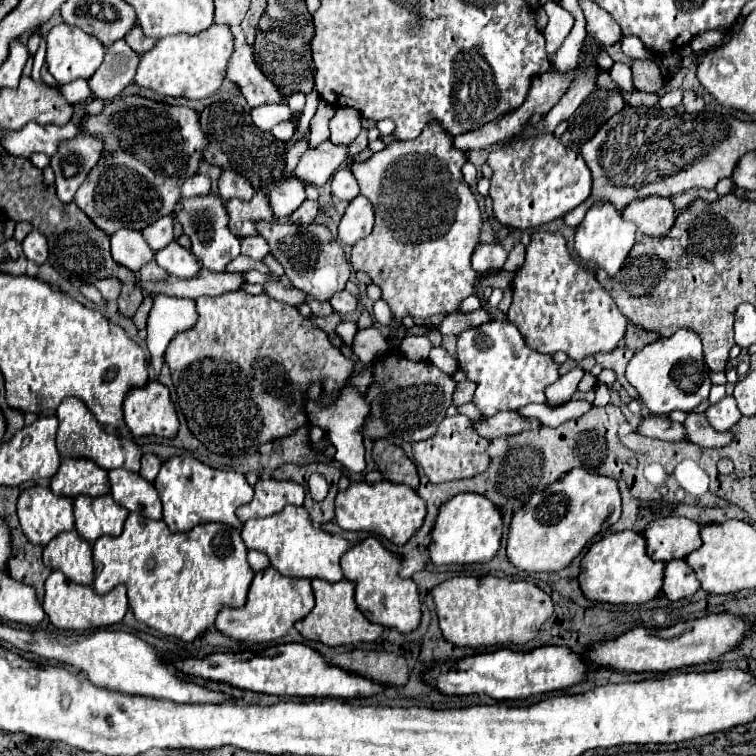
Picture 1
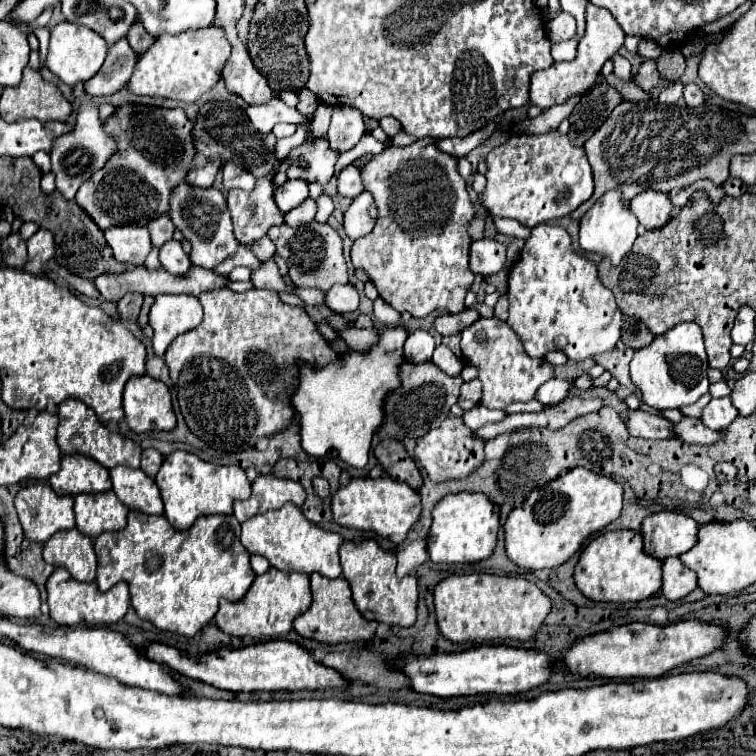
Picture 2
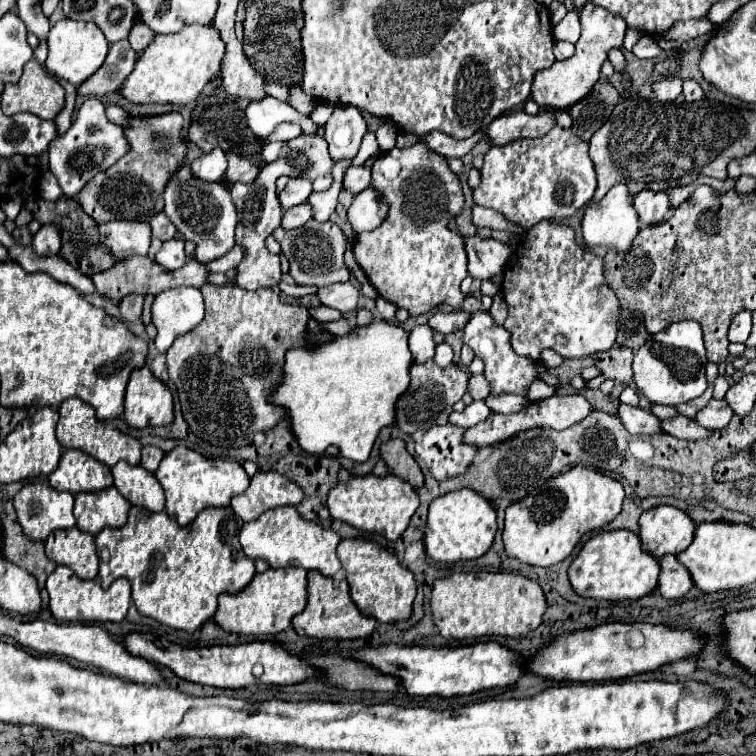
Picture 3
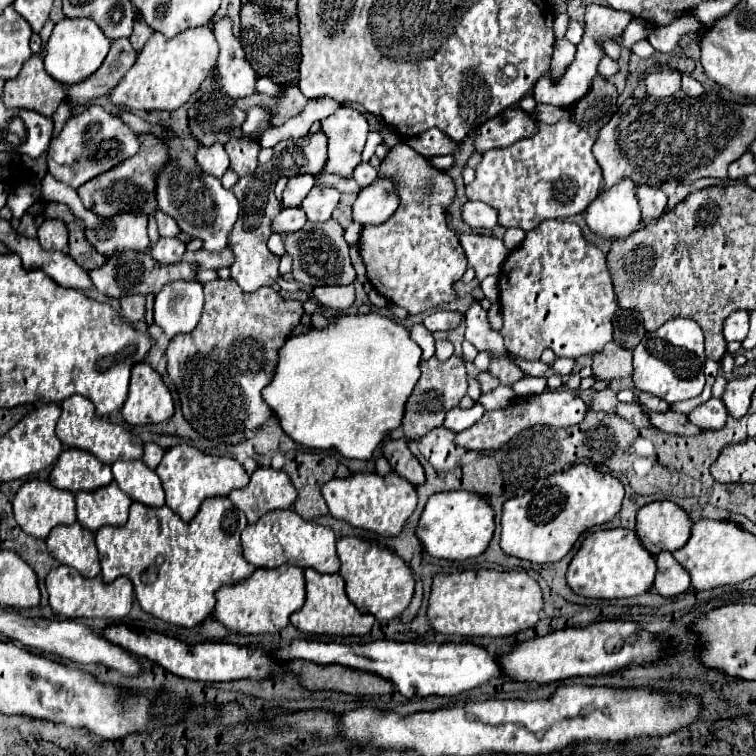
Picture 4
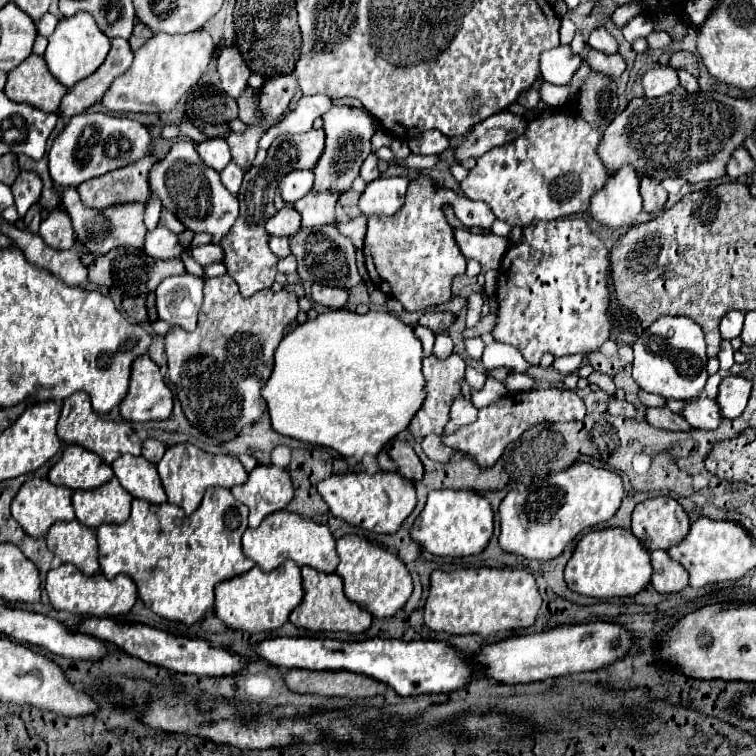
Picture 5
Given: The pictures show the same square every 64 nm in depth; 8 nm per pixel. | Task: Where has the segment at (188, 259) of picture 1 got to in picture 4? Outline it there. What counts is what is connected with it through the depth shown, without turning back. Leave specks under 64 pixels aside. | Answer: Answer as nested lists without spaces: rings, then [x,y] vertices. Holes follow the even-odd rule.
[[[160,238],[160,242],[150,248],[150,254],[154,260],[158,260],[160,264],[176,264],[182,260],[186,252],[186,244],[180,242],[178,238]]]

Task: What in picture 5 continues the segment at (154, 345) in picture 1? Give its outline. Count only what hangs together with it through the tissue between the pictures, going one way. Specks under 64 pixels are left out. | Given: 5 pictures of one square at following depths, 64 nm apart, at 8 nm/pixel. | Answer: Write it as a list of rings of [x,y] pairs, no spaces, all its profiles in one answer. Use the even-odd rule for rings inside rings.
[[[192,274],[170,276],[156,288],[158,320],[192,332],[202,306],[204,280]]]

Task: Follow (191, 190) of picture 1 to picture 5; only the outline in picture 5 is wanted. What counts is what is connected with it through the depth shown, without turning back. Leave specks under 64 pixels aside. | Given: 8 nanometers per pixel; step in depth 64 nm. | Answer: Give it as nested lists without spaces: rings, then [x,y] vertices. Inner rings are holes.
[[[212,138],[212,140],[200,142],[196,144],[196,150],[202,162],[208,164],[208,168],[214,168],[216,172],[222,172],[230,162],[230,150],[224,138]]]

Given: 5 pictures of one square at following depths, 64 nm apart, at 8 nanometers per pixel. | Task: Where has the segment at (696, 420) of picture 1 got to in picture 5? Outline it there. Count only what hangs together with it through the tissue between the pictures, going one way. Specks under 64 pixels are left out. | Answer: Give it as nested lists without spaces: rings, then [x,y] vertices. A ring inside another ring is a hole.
[[[648,408],[646,410],[646,422],[652,424],[654,428],[672,430],[672,432],[688,432],[688,430],[692,430],[692,426],[684,420],[682,414],[674,414],[668,408]]]

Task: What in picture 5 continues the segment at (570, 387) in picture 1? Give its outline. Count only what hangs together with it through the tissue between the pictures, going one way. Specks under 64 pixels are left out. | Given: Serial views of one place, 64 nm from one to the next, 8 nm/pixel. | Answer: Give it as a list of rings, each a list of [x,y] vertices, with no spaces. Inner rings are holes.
[[[512,372],[504,384],[506,384],[506,388],[508,388],[510,392],[526,392],[526,390],[532,390],[532,388],[534,388],[536,380],[534,380],[532,376],[528,376],[528,374]]]

